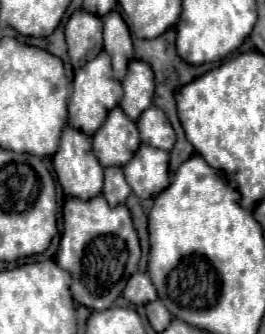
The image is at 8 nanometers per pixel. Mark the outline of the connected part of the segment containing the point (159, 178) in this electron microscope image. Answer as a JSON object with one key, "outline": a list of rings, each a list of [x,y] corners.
{"outline":[[[142,144],[136,156],[124,166],[124,176],[138,198],[154,198],[156,192],[170,184],[168,152]]]}

